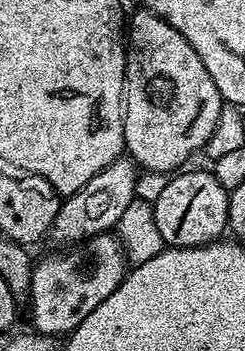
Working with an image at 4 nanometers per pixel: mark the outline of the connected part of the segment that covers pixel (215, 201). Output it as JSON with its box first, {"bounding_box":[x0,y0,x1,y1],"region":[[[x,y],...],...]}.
{"bounding_box":[153,170,229,247],"region":[[[180,170],[153,199],[157,229],[167,247],[204,247],[206,243],[216,242],[222,231],[228,230],[229,213],[228,191],[224,189],[210,171]]]}

